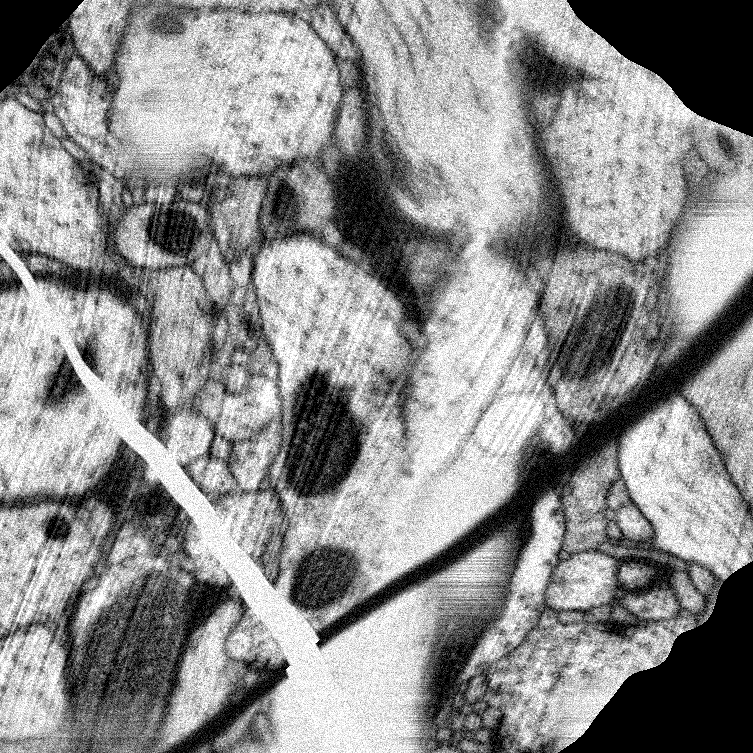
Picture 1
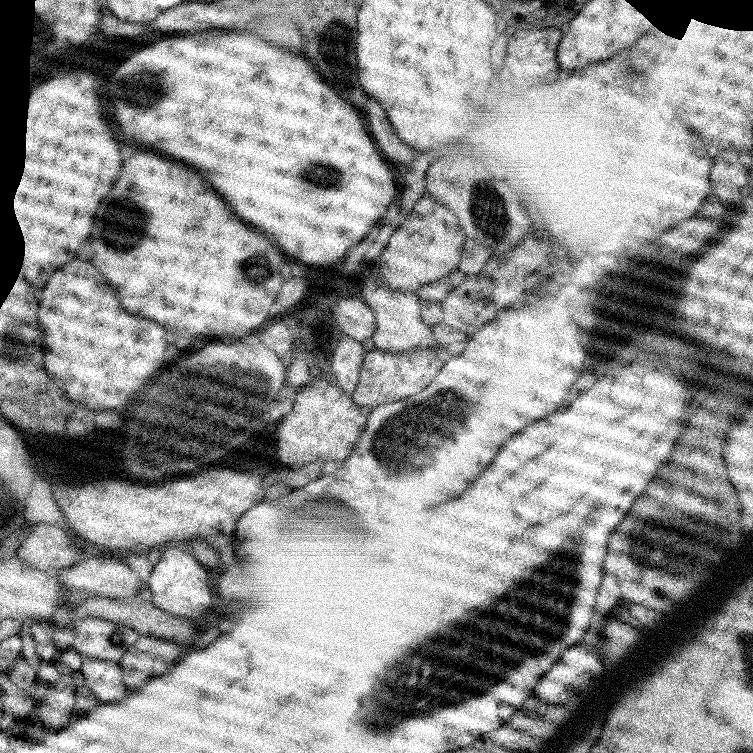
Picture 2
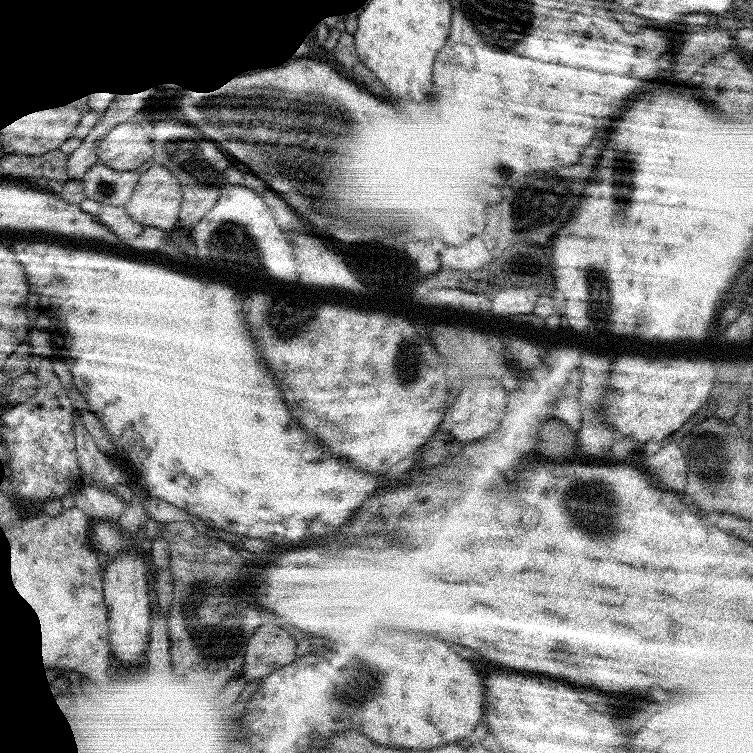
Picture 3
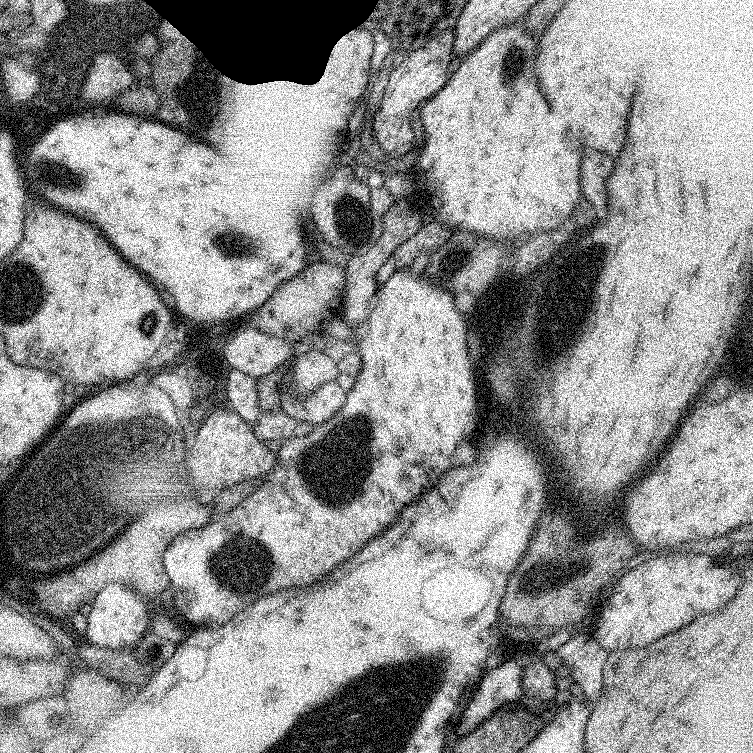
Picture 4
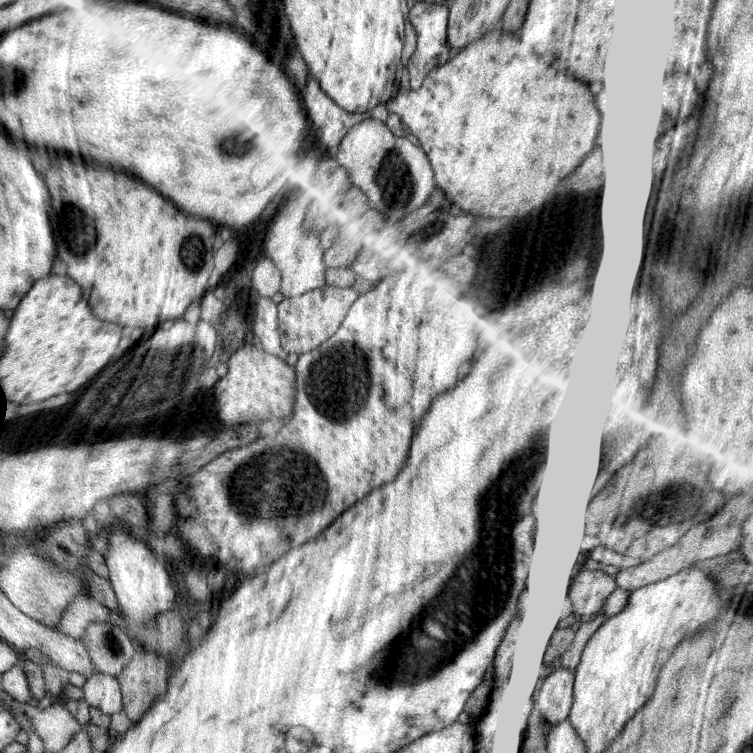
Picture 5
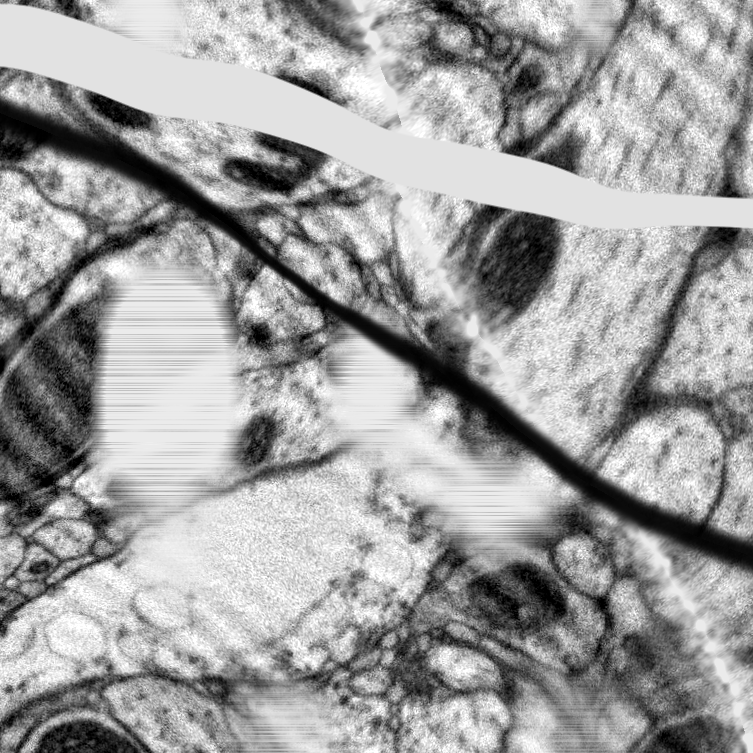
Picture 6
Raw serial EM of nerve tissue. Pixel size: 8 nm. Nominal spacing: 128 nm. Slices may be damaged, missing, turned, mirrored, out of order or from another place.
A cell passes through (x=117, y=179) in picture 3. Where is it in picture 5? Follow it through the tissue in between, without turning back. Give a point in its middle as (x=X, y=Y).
(x=106, y=650)

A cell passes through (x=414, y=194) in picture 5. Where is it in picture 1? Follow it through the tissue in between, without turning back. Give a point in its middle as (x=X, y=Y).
(x=145, y=236)

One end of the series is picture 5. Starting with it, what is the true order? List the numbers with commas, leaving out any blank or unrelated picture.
5, 2, 1, 4, 6, 3

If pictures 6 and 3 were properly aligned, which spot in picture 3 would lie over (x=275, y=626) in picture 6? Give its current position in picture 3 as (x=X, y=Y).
(x=125, y=379)

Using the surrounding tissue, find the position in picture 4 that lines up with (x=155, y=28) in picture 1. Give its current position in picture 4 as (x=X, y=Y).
(x=506, y=71)

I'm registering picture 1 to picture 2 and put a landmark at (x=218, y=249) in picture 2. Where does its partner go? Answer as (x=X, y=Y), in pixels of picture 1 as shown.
(x=22, y=540)

